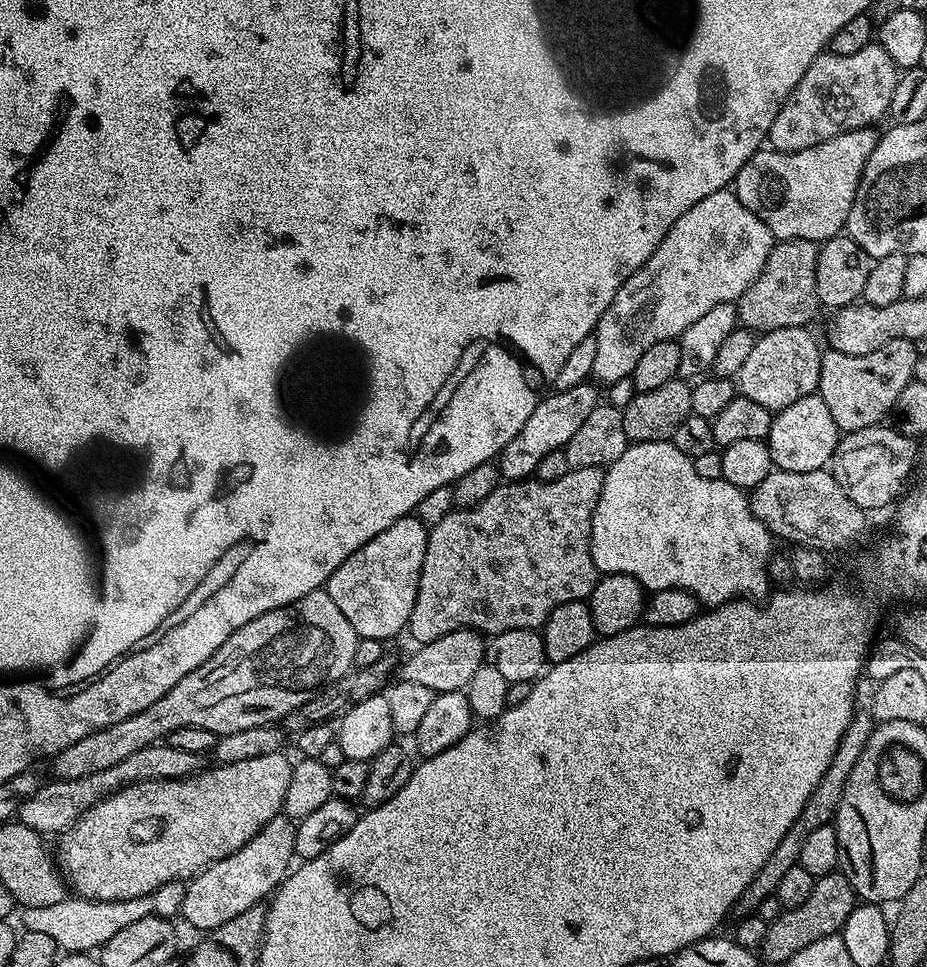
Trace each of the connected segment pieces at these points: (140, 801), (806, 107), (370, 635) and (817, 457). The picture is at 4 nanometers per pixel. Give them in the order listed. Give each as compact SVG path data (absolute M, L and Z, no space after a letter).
M281 751L266 754L262 758L246 758L242 762L220 764L215 767L209 772L197 771L193 775L185 776L183 780L141 780L138 784L127 784L124 788L111 792L90 810L86 810L86 814L82 814L80 821L59 837L61 860L59 863L62 865L63 875L66 877L71 891L77 897L86 900L129 900L139 896L151 896L159 888L166 886L166 882L171 880L187 882L214 862L234 854L234 850L242 850L242 846L246 842L250 842L250 838L254 838L254 834L258 834L258 830L262 830L262 826L266 826L266 822L270 822L270 818L281 815L286 789L290 786L290 774L292 773L292 768L286 762Z
M879 43L868 44L862 50L858 50L858 54L834 54L825 51L816 57L806 74L802 74L798 86L794 86L794 90L780 107L780 112L768 131L767 143L778 152L797 152L826 142L843 132L873 127L877 123L875 120L888 116L890 98L894 98L897 79L896 64L890 58L890 54L886 54L886 50L880 48Z
M415 514L398 518L398 522L386 526L382 534L366 542L359 552L350 554L350 558L330 574L326 590L359 639L388 642L391 636L407 629L429 531L429 525L423 524Z
M813 394L806 398L798 398L798 402L786 406L782 411L773 415L770 434L766 443L772 455L772 463L779 471L819 472L831 461L841 435L840 427L834 422L834 418L830 414L830 409L826 407L826 402L822 402L819 394Z

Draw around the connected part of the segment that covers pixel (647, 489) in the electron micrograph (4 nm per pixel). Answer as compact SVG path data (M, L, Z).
M655 440L654 442L642 442L641 444L629 443L628 449L613 464L607 465L604 473L604 485L600 491L600 497L596 503L596 509L592 515L592 537L588 545L592 547L592 561L597 573L611 574L613 576L629 576L639 582L649 593L658 590L670 590L671 588L684 588L692 592L700 600L701 605L715 606L728 604L732 600L741 598L764 598L769 595L768 588L768 555L772 552L774 537L766 525L754 515L749 497L745 489L736 488L723 478L719 480L702 478L694 470L693 459L682 454L682 451L669 441Z

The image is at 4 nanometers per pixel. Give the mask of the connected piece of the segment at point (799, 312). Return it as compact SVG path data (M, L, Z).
M781 240L773 243L766 266L762 266L758 278L750 282L736 304L739 323L756 334L811 325L816 311L822 308L816 285L817 251L815 240Z

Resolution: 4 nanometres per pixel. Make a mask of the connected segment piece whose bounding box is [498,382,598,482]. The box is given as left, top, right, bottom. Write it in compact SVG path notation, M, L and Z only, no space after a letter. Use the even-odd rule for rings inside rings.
M585 382L570 390L553 391L541 398L538 406L534 406L534 414L526 418L526 426L522 426L522 430L518 430L518 434L514 434L514 438L510 438L507 446L500 451L498 467L501 477L508 482L527 480L535 473L538 462L546 458L546 454L561 451L568 440L574 438L578 426L586 422L586 414L596 408L598 397L595 387L595 383Z

